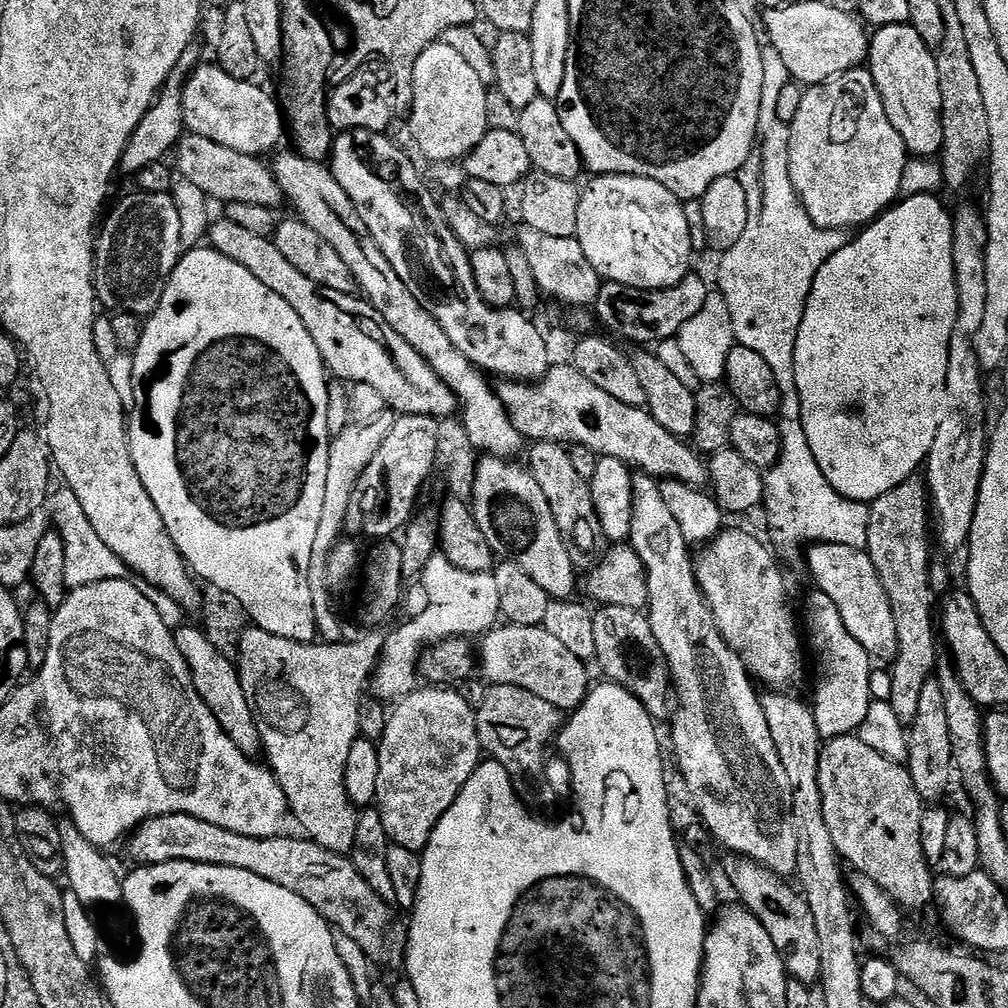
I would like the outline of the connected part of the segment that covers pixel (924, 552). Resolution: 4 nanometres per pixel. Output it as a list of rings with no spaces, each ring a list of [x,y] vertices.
[[[919,475],[912,476],[906,482],[902,482],[902,486],[894,486],[894,490],[890,490],[890,494],[882,494],[882,498],[871,501],[868,513],[870,514],[870,526],[868,527],[868,557],[874,562],[874,568],[878,570],[878,576],[882,578],[882,586],[886,590],[886,598],[890,598],[890,610],[894,614],[894,626],[898,630],[898,650],[896,651],[896,659],[891,661],[890,671],[892,674],[892,699],[890,701],[894,714],[898,714],[898,718],[905,726],[911,725],[914,714],[918,714],[918,702],[922,694],[922,686],[926,686],[926,682],[936,671],[936,661],[938,653],[936,653],[936,640],[938,644],[938,624],[934,619],[934,608],[932,612],[932,599],[934,593],[932,583],[930,582],[930,568],[934,560],[928,557],[928,540],[930,544],[930,493],[926,487],[925,481]]]

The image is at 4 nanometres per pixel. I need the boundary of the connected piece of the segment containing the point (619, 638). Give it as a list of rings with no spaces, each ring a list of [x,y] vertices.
[[[605,604],[597,607],[593,615],[594,637],[597,642],[595,663],[600,663],[600,668],[605,672],[607,679],[613,684],[620,684],[630,694],[636,696],[636,702],[646,706],[653,720],[657,722],[671,721],[676,715],[678,697],[672,682],[672,671],[668,668],[666,654],[662,654],[662,646],[658,646],[658,638],[654,638],[654,630],[650,626],[647,615],[641,609],[627,608]]]

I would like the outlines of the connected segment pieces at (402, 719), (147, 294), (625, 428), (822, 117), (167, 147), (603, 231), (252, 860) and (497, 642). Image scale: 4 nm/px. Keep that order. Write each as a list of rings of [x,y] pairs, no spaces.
[[[448,686],[417,687],[391,709],[386,730],[378,740],[378,786],[374,804],[380,810],[389,841],[411,852],[423,853],[430,842],[430,834],[434,834],[434,826],[438,826],[442,814],[454,806],[454,798],[458,798],[462,786],[470,782],[470,774],[474,774],[482,759],[476,708],[456,691],[460,690]]]
[[[132,190],[103,217],[96,237],[96,299],[113,313],[129,312],[147,318],[162,302],[170,274],[182,255],[178,209],[169,193],[146,194]]]
[[[571,363],[549,367],[545,376],[535,382],[504,382],[501,385],[499,398],[508,411],[510,422],[514,422],[514,430],[518,430],[525,441],[552,440],[565,446],[581,444],[596,452],[597,457],[618,458],[650,476],[677,480],[699,489],[709,483],[708,464],[700,461],[701,457],[691,447],[688,449],[681,437],[662,430],[651,412],[644,408],[626,406],[618,402],[618,398],[610,398],[606,390],[598,390],[598,386]]]
[[[861,66],[855,68],[853,72],[844,72],[841,76],[837,76],[835,80],[828,81],[827,84],[818,84],[807,89],[808,92],[800,100],[800,105],[796,108],[796,117],[791,117],[790,142],[788,143],[788,157],[790,158],[790,178],[794,182],[794,190],[800,195],[800,201],[804,203],[806,214],[810,214],[810,218],[820,228],[838,228],[841,230],[849,230],[855,224],[859,226],[867,226],[880,215],[881,212],[892,207],[897,203],[900,196],[900,187],[902,186],[902,178],[904,171],[910,159],[910,153],[904,147],[902,138],[898,134],[898,130],[894,130],[894,126],[890,126],[890,118],[886,118],[886,106],[882,106],[882,98],[878,94],[878,86],[874,82],[872,73],[867,67]]]
[[[190,47],[184,51],[182,58],[178,58],[174,70],[168,75],[168,81],[160,89],[155,104],[142,118],[142,122],[138,122],[138,130],[134,130],[120,159],[119,171],[121,173],[135,174],[144,170],[146,166],[161,163],[165,159],[164,155],[168,151],[169,155],[179,145],[186,132],[184,127],[184,86],[188,83],[188,77],[196,71],[201,63],[202,57],[200,57],[198,48]]]
[[[596,176],[588,185],[583,185],[580,201],[578,202],[578,230],[574,239],[582,246],[582,254],[586,254],[586,258],[590,258],[590,266],[594,266],[594,270],[600,275],[601,281],[609,284],[621,284],[623,288],[669,288],[678,282],[682,282],[684,276],[689,275],[690,268],[688,263],[692,260],[692,228],[688,225],[688,216],[684,213],[685,205],[674,194],[670,194],[670,190],[666,190],[666,186],[662,186],[662,182],[654,182],[650,178],[642,178],[641,176]]]
[[[166,814],[143,820],[127,837],[126,845],[140,866],[181,860],[250,870],[250,874],[258,874],[258,878],[266,878],[266,882],[274,882],[274,886],[282,886],[310,902],[310,906],[314,906],[320,917],[327,920],[340,936],[358,942],[373,965],[403,969],[408,955],[408,930],[405,921],[400,921],[392,913],[393,905],[370,890],[370,882],[358,874],[347,855],[326,850],[313,840],[295,840],[288,835],[246,838],[232,830],[202,822],[190,814]]]
[[[505,623],[487,633],[482,643],[478,648],[478,668],[484,671],[489,685],[519,686],[561,710],[575,710],[588,697],[589,665],[566,650],[543,626]]]

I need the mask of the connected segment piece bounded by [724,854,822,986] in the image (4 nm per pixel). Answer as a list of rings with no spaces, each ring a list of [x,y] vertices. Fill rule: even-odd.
[[[725,855],[724,876],[732,883],[734,891],[747,911],[754,913],[758,922],[770,934],[774,950],[782,958],[784,968],[791,979],[812,986],[819,981],[822,970],[822,950],[818,942],[818,929],[814,926],[814,914],[806,902],[803,892],[788,885],[785,877],[774,874],[766,866],[745,856]]]

